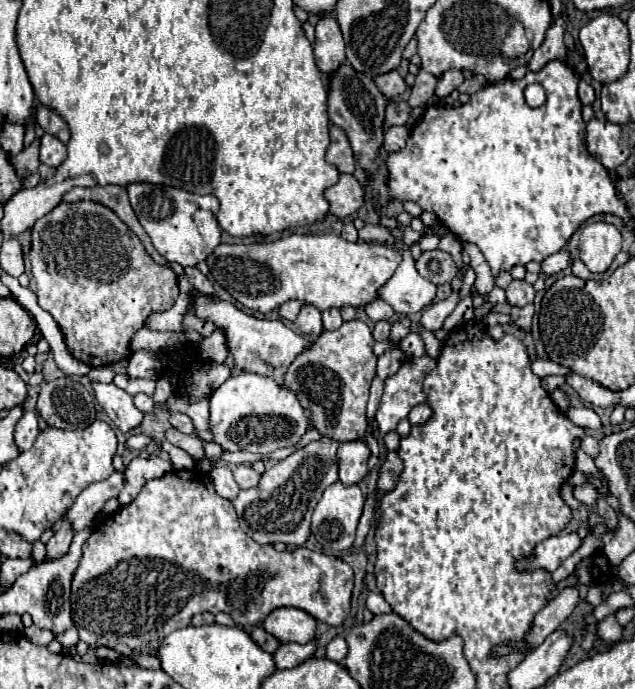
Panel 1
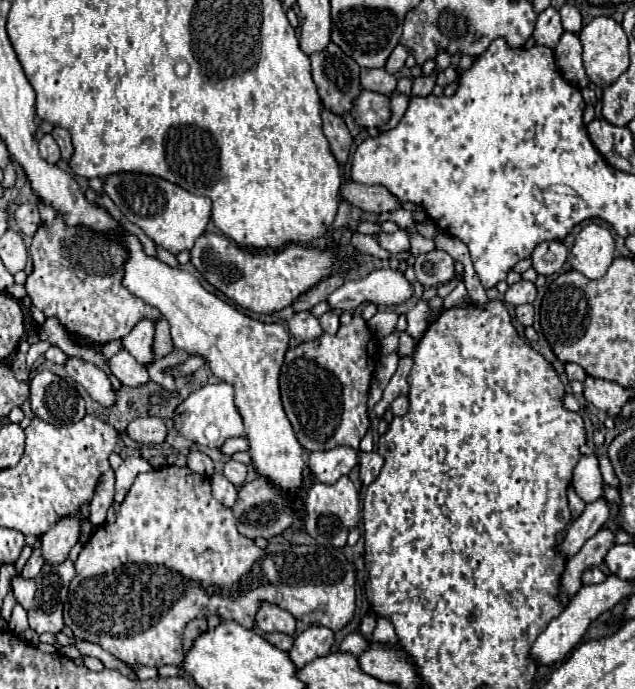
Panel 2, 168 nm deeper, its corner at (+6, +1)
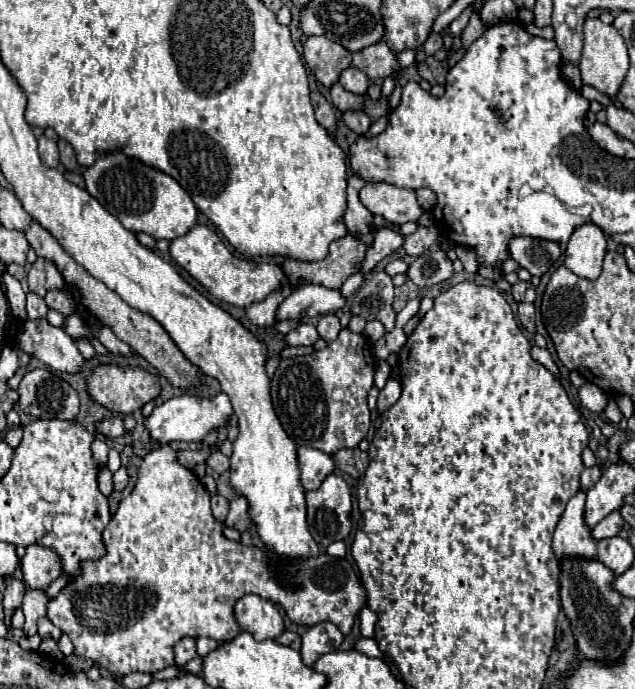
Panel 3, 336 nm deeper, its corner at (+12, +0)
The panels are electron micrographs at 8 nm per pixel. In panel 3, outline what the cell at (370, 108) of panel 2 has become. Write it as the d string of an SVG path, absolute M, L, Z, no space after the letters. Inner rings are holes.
M334 83L330 87L330 97L332 97L332 103L340 109L340 111L348 111L348 109L362 109L362 103L364 103L364 97L360 95L354 95L354 93L346 93L340 83Z

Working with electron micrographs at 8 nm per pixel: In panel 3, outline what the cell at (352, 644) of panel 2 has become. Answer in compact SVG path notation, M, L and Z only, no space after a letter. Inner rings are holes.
M358 639L356 641L356 649L360 651L360 653L364 653L364 655L368 655L368 657L382 657L382 653L380 653L380 649L378 649L378 643L374 641L374 639Z

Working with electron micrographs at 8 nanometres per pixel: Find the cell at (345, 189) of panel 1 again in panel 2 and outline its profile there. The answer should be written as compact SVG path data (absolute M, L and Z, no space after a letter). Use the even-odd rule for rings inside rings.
M346 180L340 186L340 198L344 198L348 204L366 210L366 212L392 212L400 208L400 202L396 196L392 196L384 186L366 186L358 184L354 180Z

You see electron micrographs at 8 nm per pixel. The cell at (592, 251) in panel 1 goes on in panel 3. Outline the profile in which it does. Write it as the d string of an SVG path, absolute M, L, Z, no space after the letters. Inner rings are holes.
M594 223L580 225L566 247L564 265L584 279L596 279L602 271L602 261L606 253L606 235Z

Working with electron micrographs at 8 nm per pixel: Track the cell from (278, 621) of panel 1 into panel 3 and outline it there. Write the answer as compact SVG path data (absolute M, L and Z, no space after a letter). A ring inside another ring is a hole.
M244 595L244 597L240 597L236 601L236 605L234 605L234 615L236 615L236 621L238 621L240 629L252 633L252 637L258 639L258 641L262 641L262 639L276 639L284 631L282 615L278 613L278 609L274 607L272 601L262 599L260 595Z

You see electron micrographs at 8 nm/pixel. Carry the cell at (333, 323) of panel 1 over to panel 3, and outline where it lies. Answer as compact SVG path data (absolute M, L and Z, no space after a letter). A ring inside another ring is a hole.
M328 313L328 315L322 315L322 317L320 317L316 329L318 329L318 333L320 333L320 337L322 337L324 341L334 341L334 339L338 337L338 333L340 333L342 327L340 327L338 317L336 317L334 313Z

